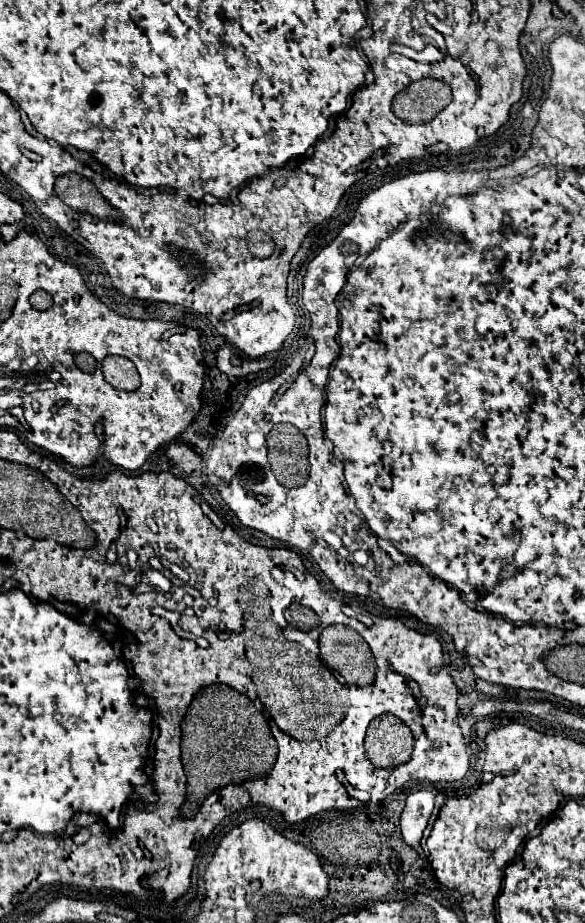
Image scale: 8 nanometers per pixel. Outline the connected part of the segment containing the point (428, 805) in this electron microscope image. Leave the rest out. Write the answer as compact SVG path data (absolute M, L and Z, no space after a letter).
M420 790L414 792L406 798L406 806L400 814L400 826L402 826L402 838L408 846L412 846L419 856L424 857L420 840L422 840L422 832L428 824L428 818L432 814L434 808L434 798L436 792L434 790Z

